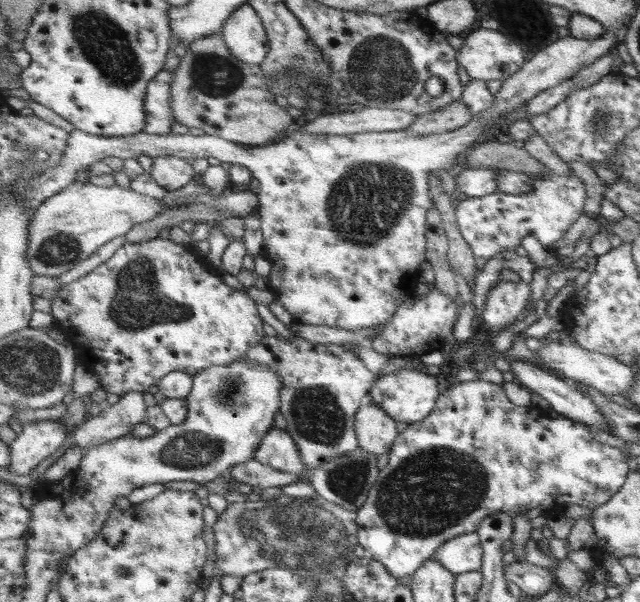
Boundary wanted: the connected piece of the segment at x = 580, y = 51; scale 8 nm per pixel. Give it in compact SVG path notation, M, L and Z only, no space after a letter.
M611 32L601 34L597 40L577 40L577 38L559 38L557 42L545 46L543 50L535 52L527 62L525 68L509 76L499 92L495 94L495 102L489 110L481 112L471 120L467 126L441 132L441 134L419 134L415 130L401 130L401 132L363 132L363 134L325 134L325 132L311 132L309 128L291 128L289 136L279 142L265 144L265 146L241 146L221 136L191 136L191 134L171 134L171 136L157 136L149 132L141 132L137 136L119 136L119 138L103 138L91 136L81 130L73 130L69 134L69 146L65 156L59 164L51 166L41 178L35 178L25 192L25 200L37 210L47 198L63 192L71 184L79 180L81 174L89 174L89 166L105 160L107 156L139 158L139 156L181 156L189 162L197 158L219 158L227 164L243 164L255 180L261 184L259 198L259 212L263 220L263 234L265 234L265 260L271 262L269 290L275 294L279 302L297 318L297 324L307 326L331 326L341 330L361 330L379 324L387 324L401 304L409 300L411 294L421 290L421 264L427 262L429 250L429 212L435 208L429 192L429 178L433 172L453 172L457 158L471 152L469 148L481 140L481 136L495 128L505 114L519 110L523 104L539 96L549 88L557 88L557 84L569 80L581 68L593 64L599 56L609 54L609 48L615 48L617 40Z

